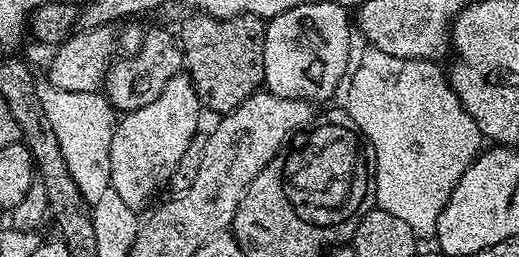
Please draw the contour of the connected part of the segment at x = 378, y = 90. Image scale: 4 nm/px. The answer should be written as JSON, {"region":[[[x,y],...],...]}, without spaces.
{"region":[[[367,48],[367,51],[359,58],[359,67],[352,69],[349,74],[347,86],[347,103],[345,109],[347,114],[353,120],[353,124],[357,124],[357,128],[361,128],[361,132],[367,138],[367,144],[371,147],[373,161],[375,163],[375,200],[378,209],[397,216],[397,220],[405,220],[405,224],[409,224],[409,228],[413,228],[413,232],[420,238],[432,237],[437,228],[437,220],[441,216],[441,212],[445,208],[445,204],[449,200],[449,196],[453,192],[453,188],[461,180],[461,176],[465,172],[465,168],[471,166],[472,162],[479,157],[481,147],[484,145],[485,139],[477,128],[477,124],[473,120],[473,116],[469,116],[469,112],[465,112],[465,108],[461,104],[461,100],[453,92],[448,75],[434,61],[426,58],[402,58],[401,56],[391,56],[389,52],[383,52],[374,48]]]}

